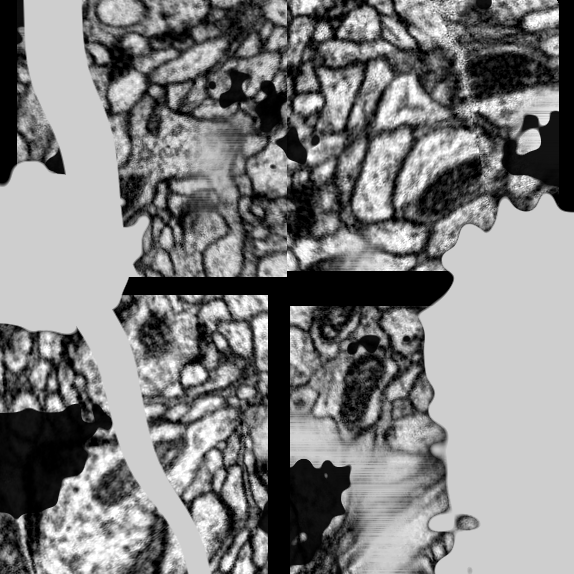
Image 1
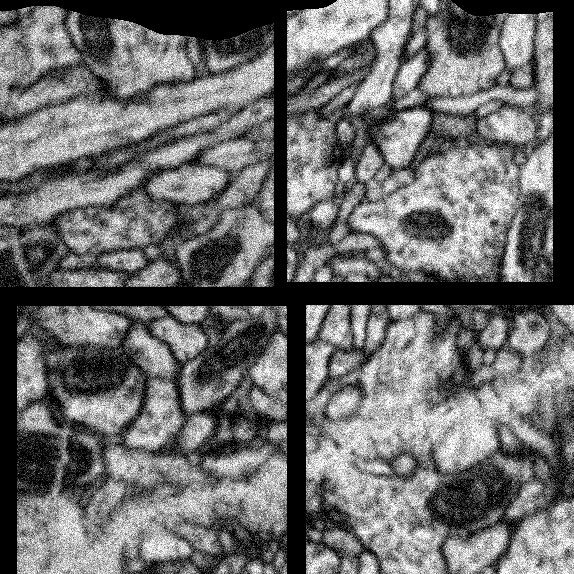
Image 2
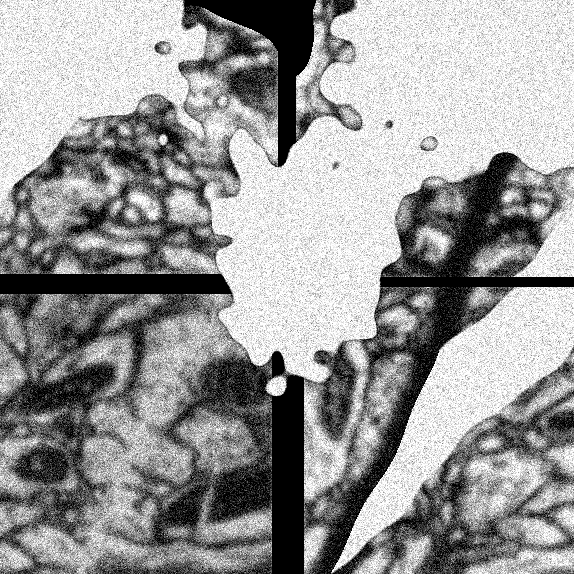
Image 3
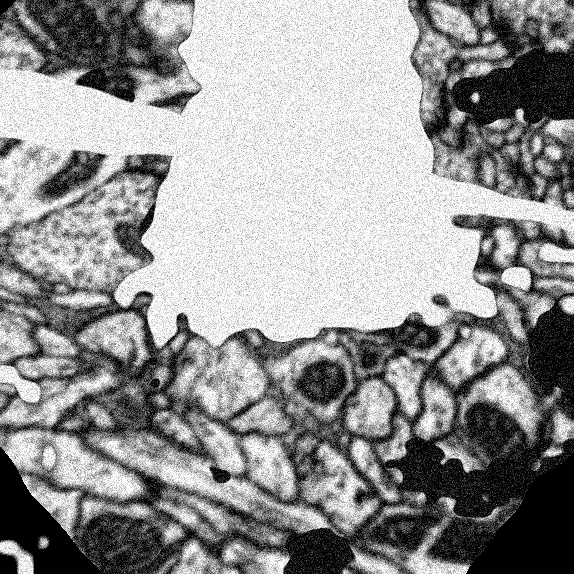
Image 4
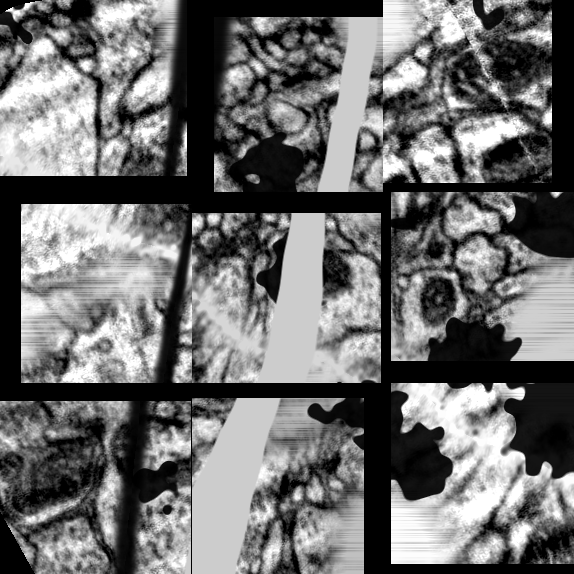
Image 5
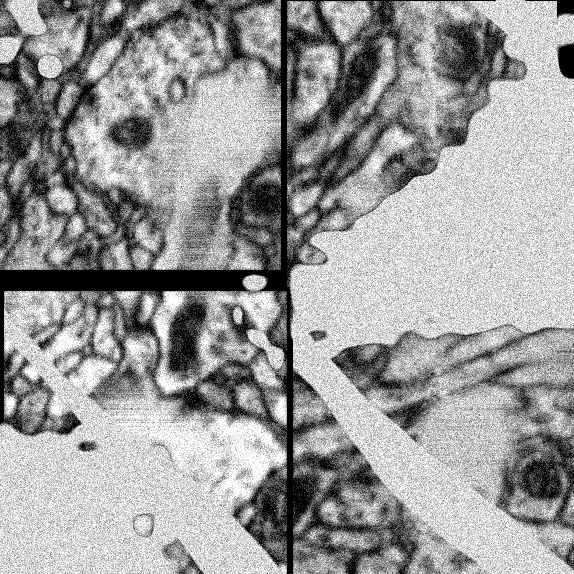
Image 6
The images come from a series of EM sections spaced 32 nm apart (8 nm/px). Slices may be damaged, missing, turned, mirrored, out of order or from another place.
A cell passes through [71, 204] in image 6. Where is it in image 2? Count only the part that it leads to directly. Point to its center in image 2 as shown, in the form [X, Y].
[401, 311]

